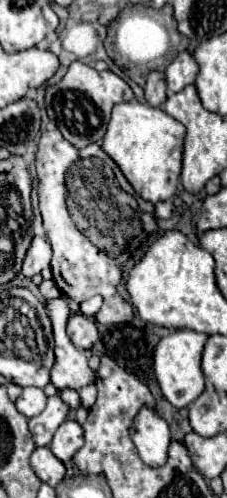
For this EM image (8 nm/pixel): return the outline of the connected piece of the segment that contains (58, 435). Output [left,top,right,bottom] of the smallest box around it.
[49,421,83,463]

